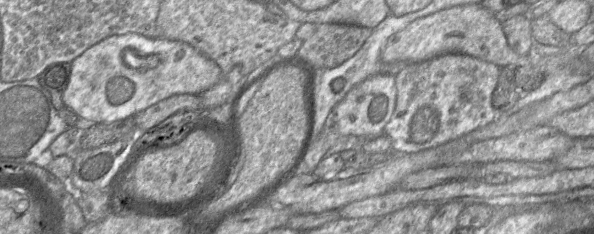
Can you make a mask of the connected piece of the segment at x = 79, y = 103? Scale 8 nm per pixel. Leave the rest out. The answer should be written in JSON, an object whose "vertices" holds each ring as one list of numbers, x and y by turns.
{"vertices":[[137,33,112,35,91,46,71,62,63,102,85,120,112,123,135,116,176,94,200,95,221,79,222,70,216,62,188,43,149,38]]}

